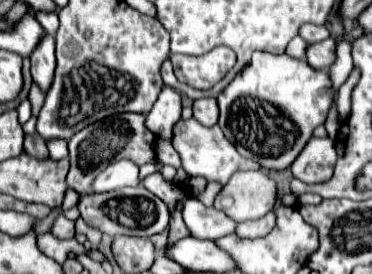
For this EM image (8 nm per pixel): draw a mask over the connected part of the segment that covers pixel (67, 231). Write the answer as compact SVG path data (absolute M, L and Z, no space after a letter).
M59 216L51 232L53 232L53 236L57 236L57 238L73 238L73 236L75 236L75 222L67 220L65 216Z

